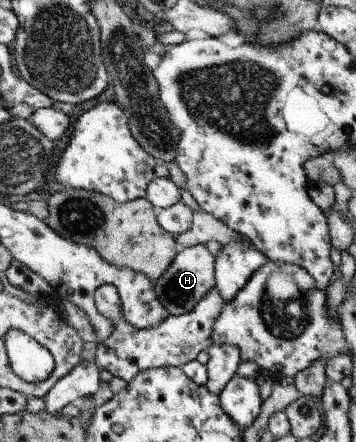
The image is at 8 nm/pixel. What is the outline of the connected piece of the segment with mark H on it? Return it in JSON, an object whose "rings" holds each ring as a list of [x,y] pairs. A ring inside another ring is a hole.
{"rings":[[[204,244],[181,249],[174,256],[168,269],[153,282],[154,294],[160,306],[166,310],[167,315],[182,315],[190,312],[196,302],[213,287],[214,282],[214,257]]]}

